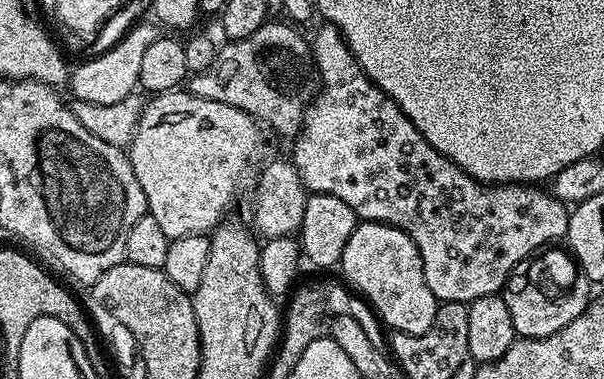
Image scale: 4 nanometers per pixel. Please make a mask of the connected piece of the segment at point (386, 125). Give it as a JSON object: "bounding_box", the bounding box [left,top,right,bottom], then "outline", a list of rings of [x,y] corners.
{"bounding_box":[291,22,570,304],"outline":[[[325,22],[320,25],[314,36],[311,36],[311,47],[313,50],[313,65],[317,67],[320,88],[316,96],[306,107],[305,116],[301,120],[301,131],[297,133],[293,144],[293,156],[291,163],[294,170],[299,174],[301,184],[310,193],[331,194],[335,198],[340,198],[342,202],[347,202],[351,210],[355,210],[358,221],[374,220],[380,224],[390,224],[399,230],[403,230],[415,242],[419,250],[419,258],[423,258],[423,278],[427,278],[427,286],[431,286],[431,294],[435,294],[438,302],[459,302],[468,304],[470,300],[478,300],[484,296],[491,296],[500,293],[505,287],[505,281],[509,279],[513,272],[513,267],[520,260],[528,260],[534,252],[552,245],[554,242],[564,241],[567,237],[567,226],[569,225],[570,209],[552,191],[543,189],[541,186],[530,186],[528,184],[482,184],[481,181],[471,178],[462,168],[455,166],[403,114],[403,110],[393,99],[381,89],[376,82],[366,76],[364,70],[359,66],[359,62],[353,56],[353,51],[345,44],[345,39],[341,37],[341,32],[334,24]]]}

